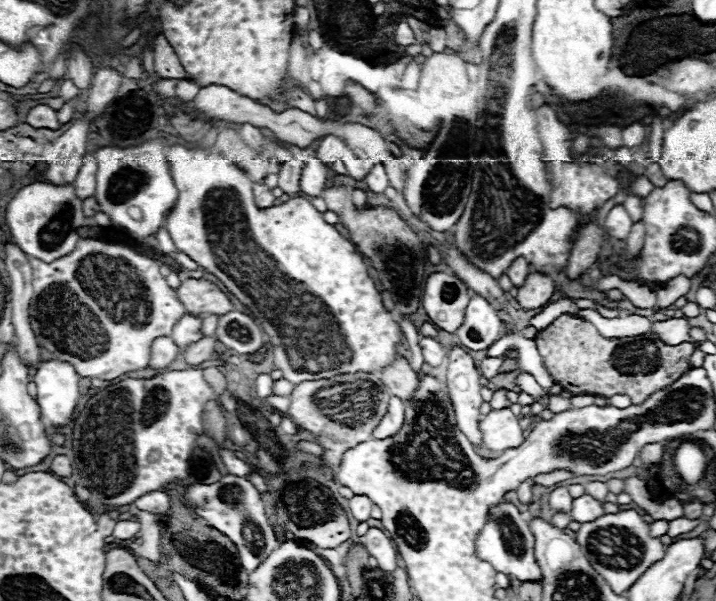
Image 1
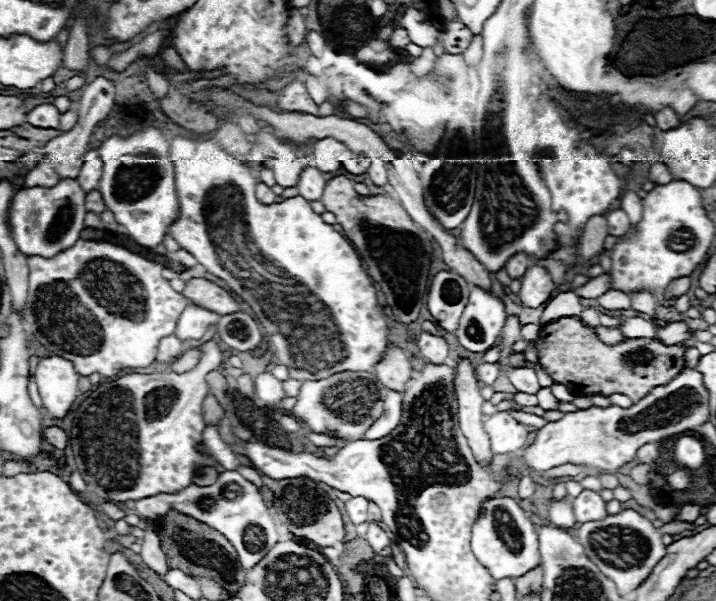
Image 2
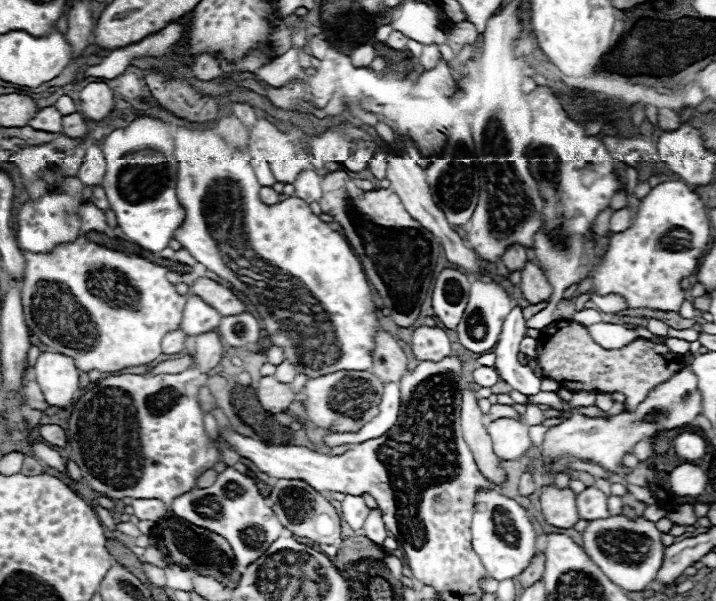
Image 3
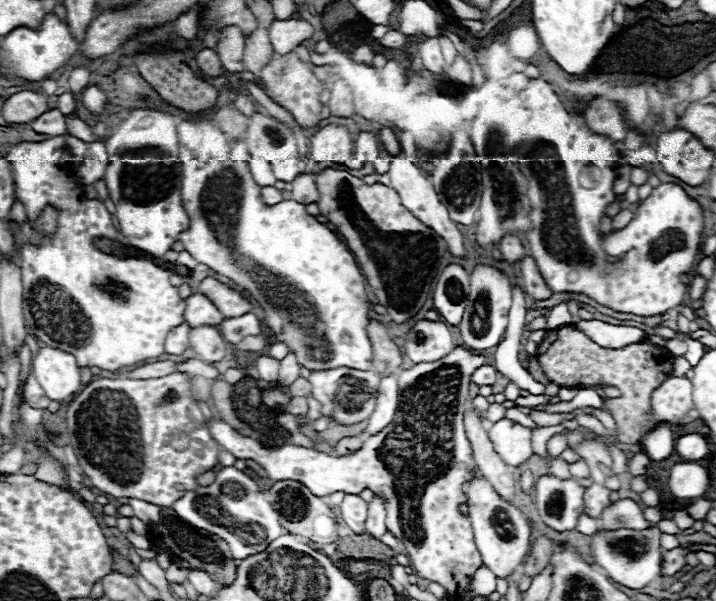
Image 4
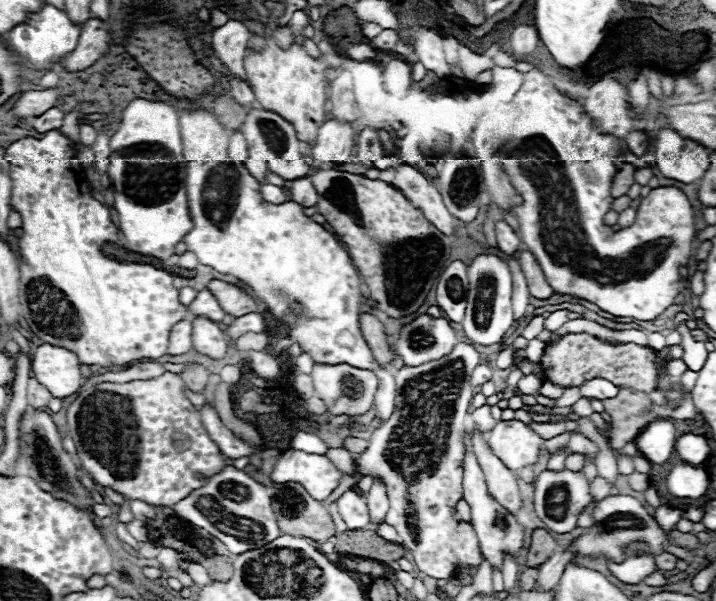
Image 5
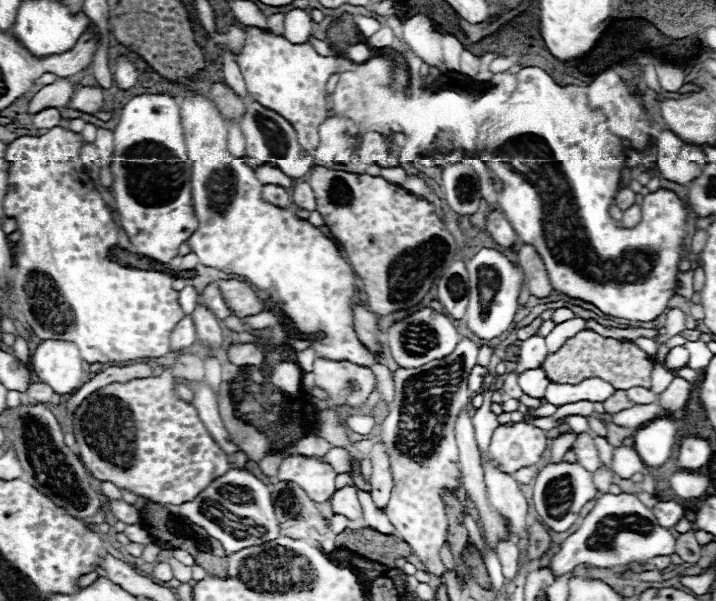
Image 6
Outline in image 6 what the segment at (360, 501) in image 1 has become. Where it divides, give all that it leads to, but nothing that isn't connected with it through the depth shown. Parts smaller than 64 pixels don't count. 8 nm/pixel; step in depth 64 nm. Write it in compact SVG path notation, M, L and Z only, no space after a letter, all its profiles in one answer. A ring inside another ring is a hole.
M344 486L336 490L330 498L330 506L334 514L346 516L348 520L358 520L362 516L362 506L358 500L358 488L356 486Z

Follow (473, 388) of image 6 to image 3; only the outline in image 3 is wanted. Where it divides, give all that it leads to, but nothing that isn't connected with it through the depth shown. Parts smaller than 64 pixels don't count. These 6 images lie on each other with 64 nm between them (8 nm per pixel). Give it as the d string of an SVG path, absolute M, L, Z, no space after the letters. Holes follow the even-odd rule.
M480 366L480 368L476 368L474 370L474 382L478 384L478 386L494 386L496 384L496 380L498 380L498 372L496 372L496 368L494 366Z

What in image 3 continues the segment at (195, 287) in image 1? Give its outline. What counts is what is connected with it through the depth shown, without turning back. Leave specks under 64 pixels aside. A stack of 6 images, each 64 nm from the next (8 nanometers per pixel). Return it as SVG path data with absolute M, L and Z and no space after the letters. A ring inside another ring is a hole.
M198 278L192 284L190 292L194 296L200 296L206 304L216 308L222 316L236 316L236 314L246 312L246 304L232 290L220 286L218 282L210 278Z

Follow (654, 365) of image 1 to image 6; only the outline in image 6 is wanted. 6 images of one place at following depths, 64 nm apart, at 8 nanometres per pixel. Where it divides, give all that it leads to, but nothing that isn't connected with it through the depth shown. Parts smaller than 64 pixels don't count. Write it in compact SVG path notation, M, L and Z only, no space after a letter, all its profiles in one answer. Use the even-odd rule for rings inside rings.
M580 330L576 336L568 338L566 344L556 352L546 356L542 368L550 382L556 384L578 384L586 378L602 378L610 382L616 390L628 390L632 386L650 388L650 372L654 362L650 356L632 342L622 342L614 338L604 338L592 330Z

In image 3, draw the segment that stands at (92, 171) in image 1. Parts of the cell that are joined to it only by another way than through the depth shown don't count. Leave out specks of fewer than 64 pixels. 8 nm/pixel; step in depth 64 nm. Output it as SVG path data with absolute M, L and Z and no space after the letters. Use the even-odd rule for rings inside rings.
M92 144L86 150L84 162L82 162L76 176L84 186L98 186L102 182L104 172L106 172L106 160L104 160L104 154L102 154L102 148Z

